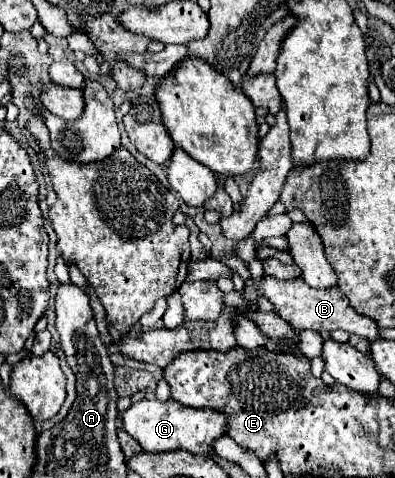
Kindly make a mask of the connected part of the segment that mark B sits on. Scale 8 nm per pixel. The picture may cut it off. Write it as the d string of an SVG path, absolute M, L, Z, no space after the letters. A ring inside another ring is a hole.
M249 277L245 281L245 291L243 291L243 299L245 303L239 305L237 309L241 313L247 313L249 307L253 307L253 311L259 311L259 303L257 297L263 295L265 299L269 299L275 307L275 313L285 319L289 325L293 325L295 329L313 329L313 331L335 331L335 329L345 329L347 333L355 333L359 337L365 337L367 341L375 341L379 327L359 315L351 305L349 299L345 295L341 295L339 289L313 289L309 287L303 279L293 279L293 281L279 281L273 277L263 277L263 279L253 279Z

